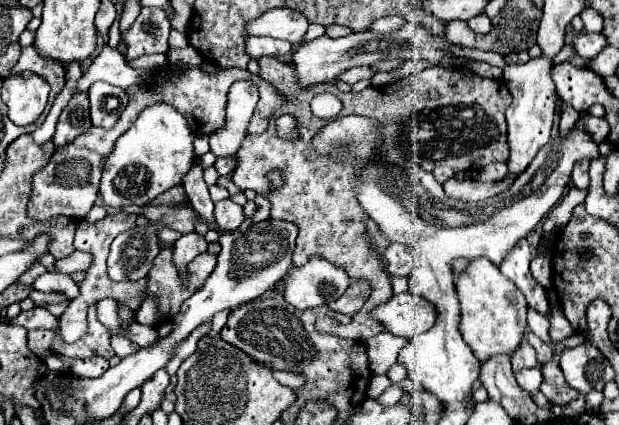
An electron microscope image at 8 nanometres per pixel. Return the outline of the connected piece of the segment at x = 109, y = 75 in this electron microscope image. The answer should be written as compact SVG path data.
M108 45L102 49L102 53L92 61L88 71L78 81L78 91L88 91L88 87L94 81L108 81L112 85L118 85L122 89L128 89L132 85L144 85L150 81L150 71L140 71L128 67L122 53L112 51Z

